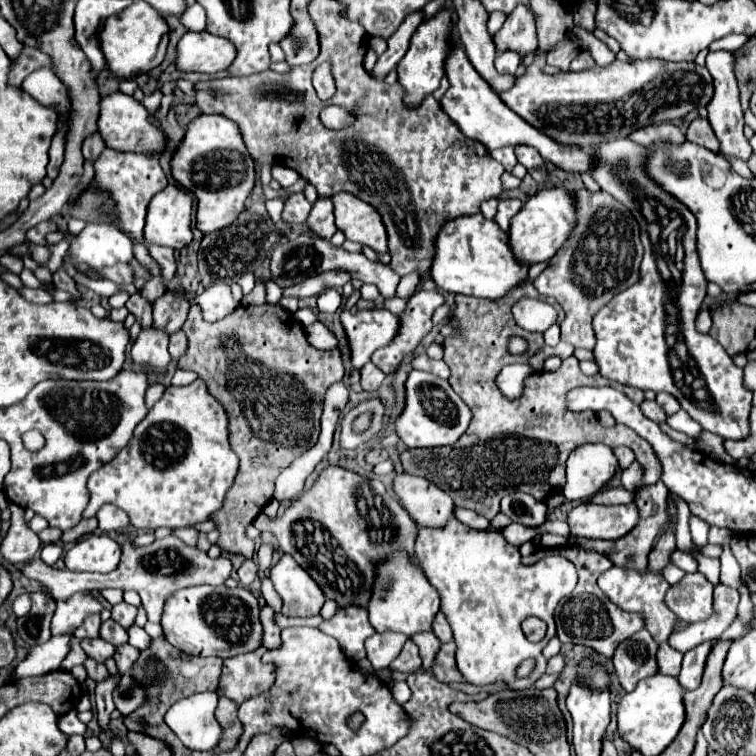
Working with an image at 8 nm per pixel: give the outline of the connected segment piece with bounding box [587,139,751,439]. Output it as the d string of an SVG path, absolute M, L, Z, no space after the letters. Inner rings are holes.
M617 139L617 141L609 141L609 143L605 143L605 145L597 145L597 147L593 147L593 157L595 157L595 159L593 159L593 165L591 165L591 169L589 169L589 171L587 171L587 173L589 173L589 175L591 175L591 177L593 177L593 179L595 179L595 181L597 181L597 185L599 185L599 187L601 187L601 189L603 189L603 191L607 191L607 193L609 193L609 195L613 195L613 197L615 197L615 199L617 199L617 201L619 201L619 203L623 203L623 205L625 205L625 207L629 207L629 211L631 211L631 213L633 213L633 217L635 217L635 219L637 219L637 223L639 223L639 229L641 229L641 243L643 243L643 247L644 247L644 255L643 255L643 263L641 263L641 277L639 277L639 281L637 281L637 283L635 283L635 285L631 285L631 287L627 287L627 289L623 289L623 291L621 291L621 293L617 293L617 295L615 295L615 297L613 297L613 299L611 299L611 301L609 301L609 303L607 303L607 305L605 305L605 307L601 307L601 309L599 309L599 311L597 311L597 313L595 313L595 317L593 317L593 329L595 329L595 335L597 335L597 345L595 345L595 349L593 349L593 355L595 355L595 361L597 361L597 365L599 365L599 373L601 373L601 375L603 375L603 377L607 377L607 379L611 379L611 381L617 381L617 383L621 383L621 385L629 385L629 387L637 387L637 389L641 389L641 391L647 391L647 389L651 389L651 391L655 391L655 393L661 393L661 391L665 391L665 393L671 393L671 395L673 395L673 397L675 397L675 399L677 399L677 401L679 401L679 403L681 403L681 407L683 407L683 409L685 409L685 411L687 411L687 413L689 413L689 415L691 415L691 417L693 417L693 419L695 419L695 421L697 421L697 423L699 423L699 425L701 425L701 427L703 427L703 429L707 429L707 431L711 431L711 433L715 433L715 435L719 435L719 437L723 437L723 439L745 439L745 437L749 437L749 433L751 433L751 429L749 429L749 409L751 409L751 393L749 393L749 391L747 391L747 389L745 389L745 385L743 385L743 381L741 381L741 377L743 377L743 369L739 369L739 367L735 367L735 365L733 365L733 361L731 361L731 357L729 357L729 355L727 355L727 353L725 353L725 349L723 349L723 347L721 347L721 345L719 345L719 343L717 343L717 341L715 341L715 339L713 339L713 337L711 337L711 335L705 335L705 333L699 333L699 331L697 331L697 329L695 329L695 317L697 317L697 313L699 313L699 309L701 309L701 303L703 303L703 299L705 299L705 295L707 295L707 279L705 279L705 275L703 275L703 269L701 269L701 263L699 263L699 255L697 255L697 241L695 241L695 231L697 231L697 221L695 221L695 215L693 215L693 213L691 213L691 211L689 211L689 209L687 209L687 207L685 207L685 205L683 205L683 203L681 203L681 201L679 201L679 199L675 199L675 197L673 197L673 195L669 195L669 193L667 193L667 191L665 191L665 189L661 189L661 187L659 187L659 185L657 185L657 183L655 183L655 181L653 181L653 179L651 179L651 177L649 177L649 173L647 173L647 169L645 169L645 161L649 161L649 157L651 157L651 151L649 151L649 147L645 147L645 145L639 145L639 143L635 143L635 141L631 141L631 139ZM671 337L673 337L673 339L677 339L677 341L681 341L681 343L683 343L683 345L685 345L685 351L687 351L687 353L685 353L685 357L677 357L677 353L675 353L675 351L673 351L673 347L671 347L671 343L669 343L669 339L671 339Z

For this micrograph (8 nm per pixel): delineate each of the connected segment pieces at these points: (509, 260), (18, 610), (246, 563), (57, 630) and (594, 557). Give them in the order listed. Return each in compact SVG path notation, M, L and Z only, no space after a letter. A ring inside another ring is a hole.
M481 213L449 221L449 225L445 225L437 237L437 253L431 267L431 277L443 291L495 301L527 281L527 275L529 265L517 261L513 249L509 247L509 235L499 229L495 221L485 219Z
M29 593L22 594L18 596L12 605L13 612L17 617L22 617L23 615L27 615L31 609L31 598Z
M243 559L241 567L237 569L237 575L239 575L241 585L253 583L257 579L257 563L253 559Z
M75 593L71 599L57 603L57 611L51 623L53 635L71 635L89 613L101 613L103 605L91 597L91 593Z
M561 547L557 549L561 555L569 557L579 573L579 583L573 591L573 595L563 601L557 609L555 615L555 623L557 623L557 637L561 639L561 643L573 643L573 645L585 645L595 649L597 653L605 655L605 657L613 657L613 651L617 649L617 645L621 641L625 641L627 637L631 637L637 629L641 629L645 625L645 619L641 613L629 613L623 611L621 607L617 607L615 603L611 603L603 591L597 587L597 577L609 569L613 563L607 555L601 555L597 551L591 549L583 549L583 547ZM607 619L611 619L613 631L609 633L609 623Z

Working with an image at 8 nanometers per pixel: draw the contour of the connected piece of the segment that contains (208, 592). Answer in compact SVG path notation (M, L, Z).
M197 585L181 589L169 597L169 603L165 603L161 627L165 639L187 655L229 659L261 647L263 625L259 621L259 611L259 601L243 587L229 589L225 585Z

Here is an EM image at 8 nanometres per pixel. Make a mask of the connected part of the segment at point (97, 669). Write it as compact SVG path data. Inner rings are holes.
M87 657L87 661L83 663L83 667L87 669L87 675L89 675L91 679L95 679L95 681L101 681L101 679L107 677L107 667L105 667L103 663L97 663L97 661L91 659L91 657Z

